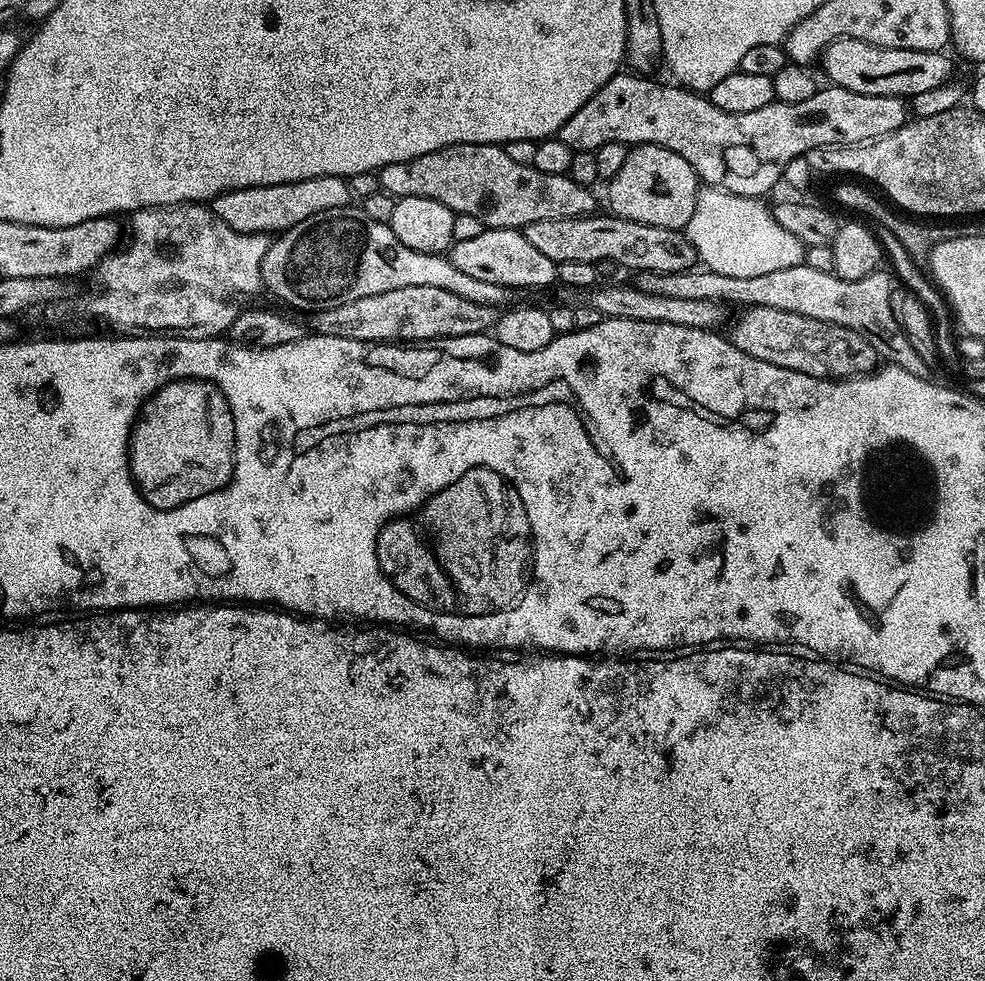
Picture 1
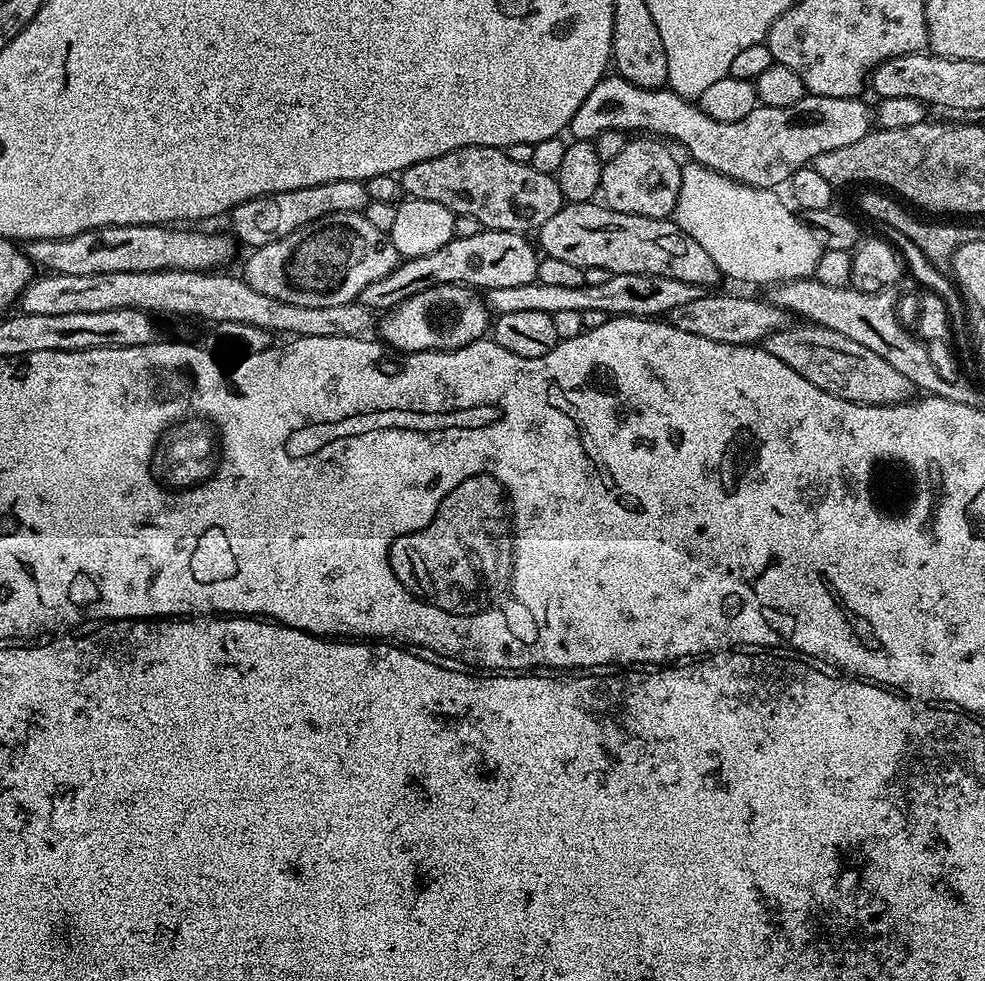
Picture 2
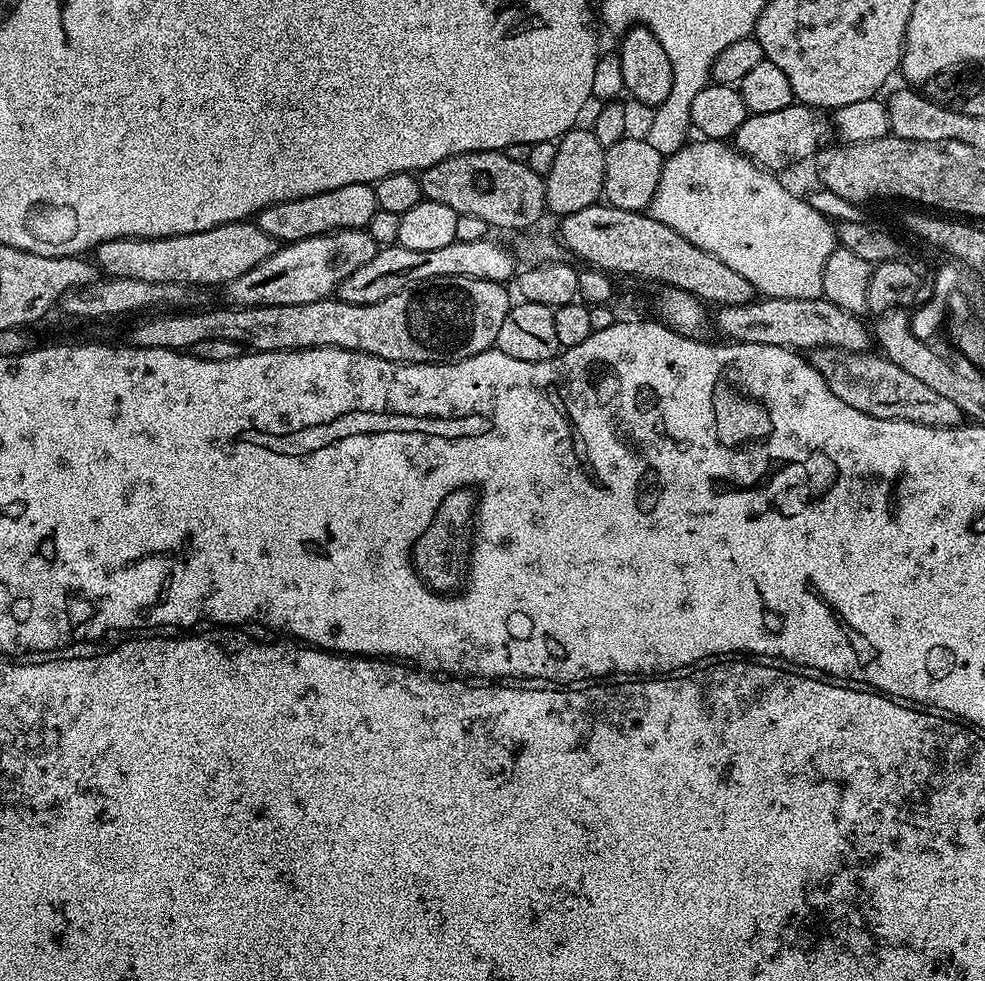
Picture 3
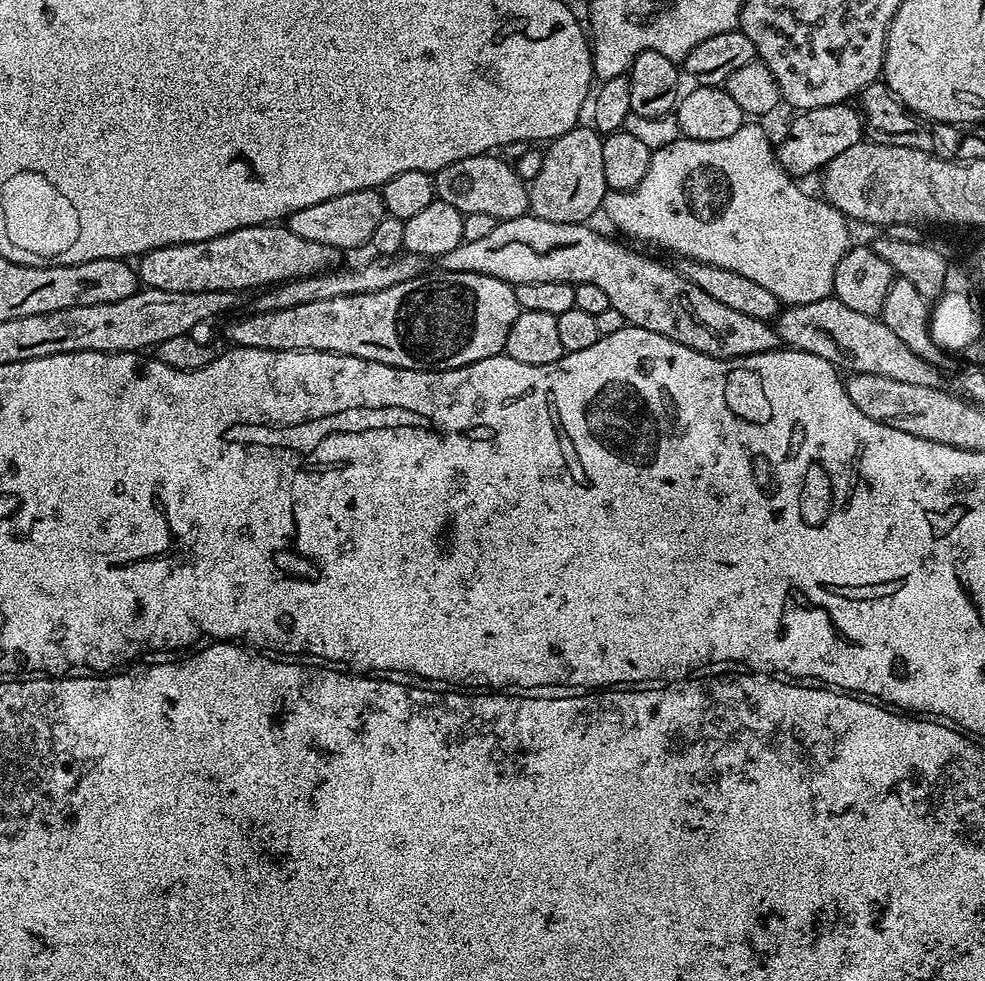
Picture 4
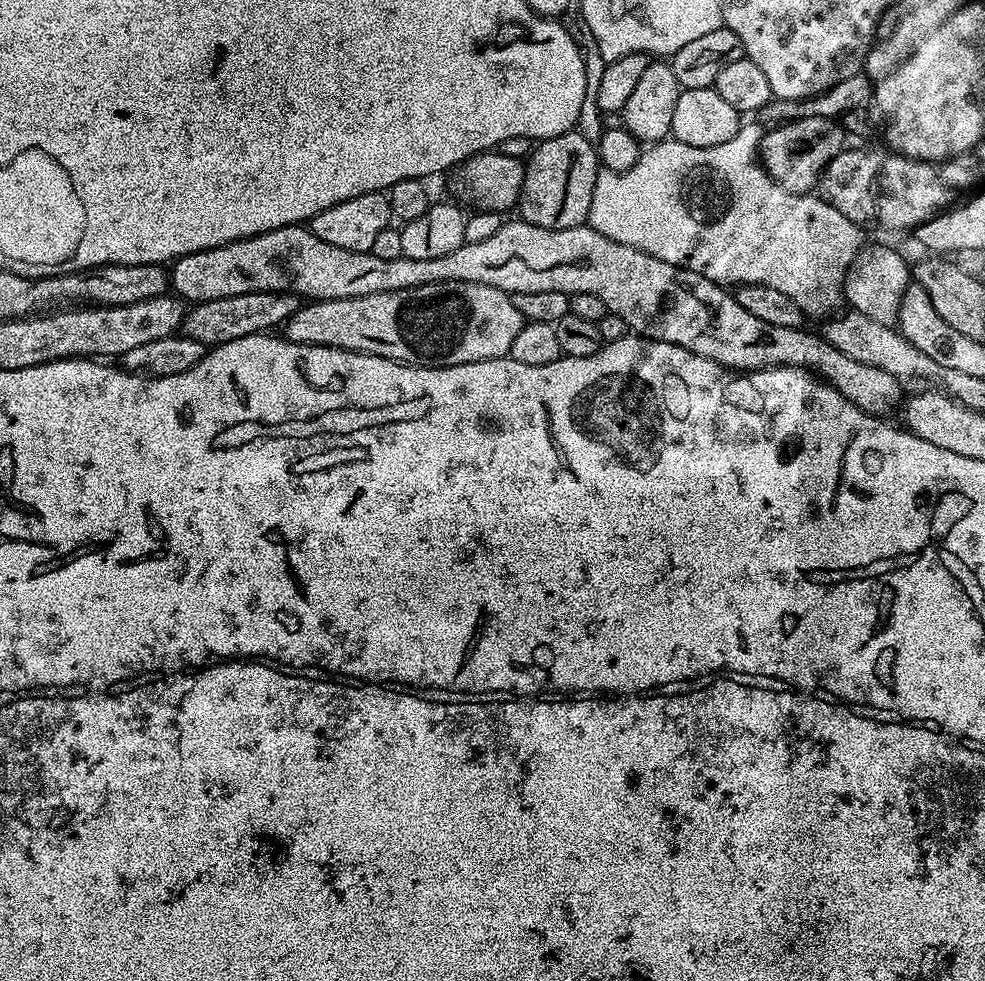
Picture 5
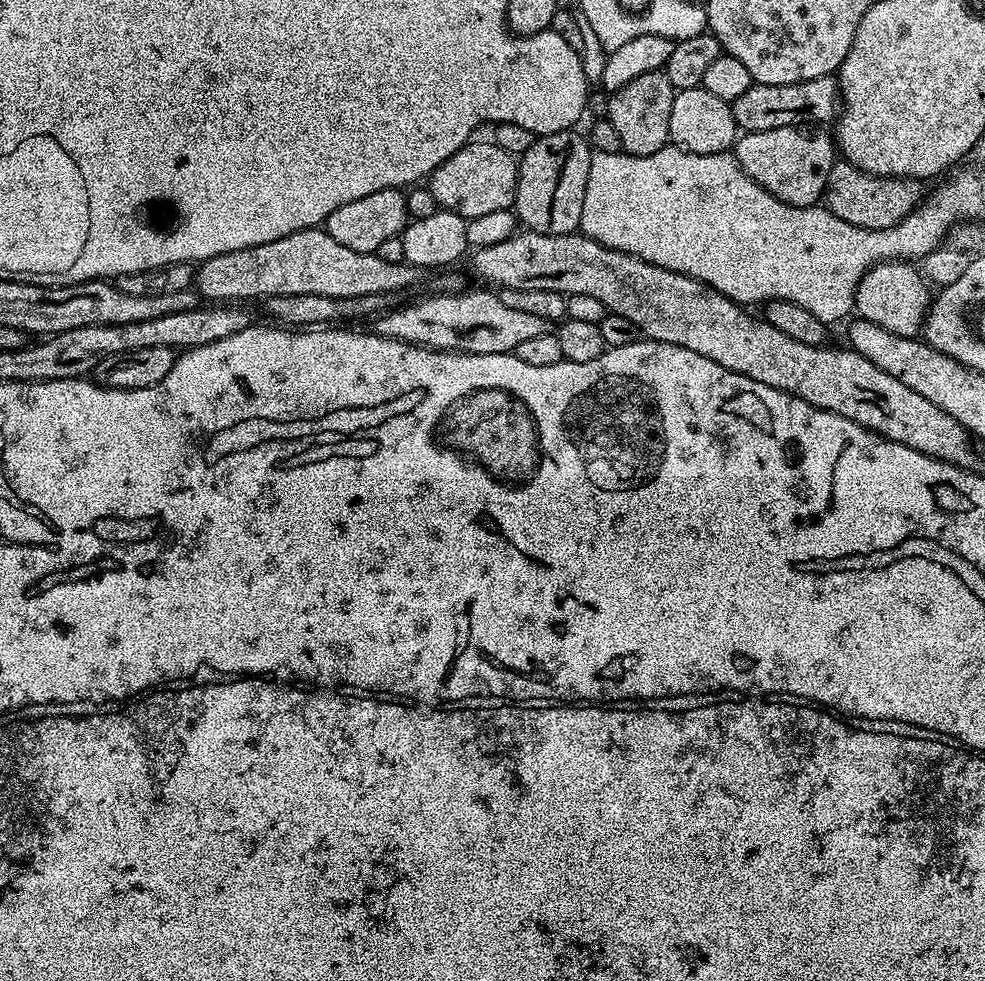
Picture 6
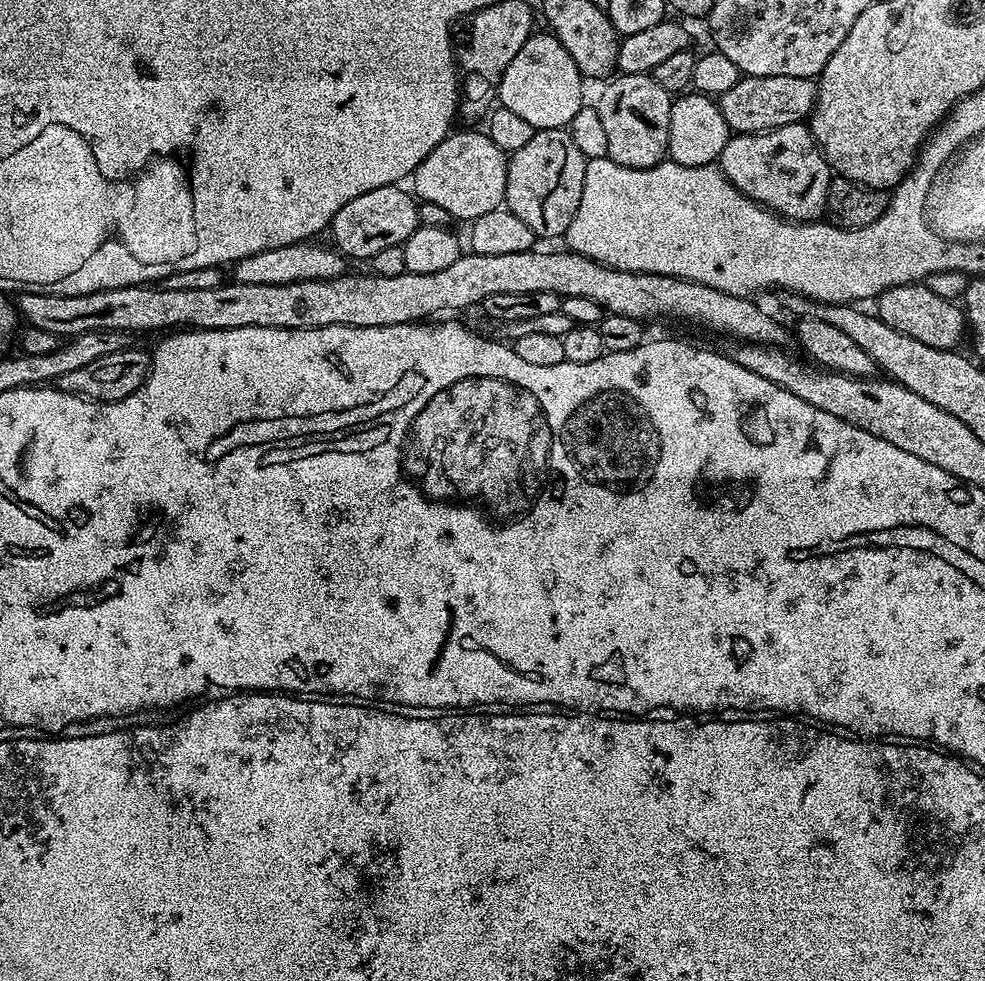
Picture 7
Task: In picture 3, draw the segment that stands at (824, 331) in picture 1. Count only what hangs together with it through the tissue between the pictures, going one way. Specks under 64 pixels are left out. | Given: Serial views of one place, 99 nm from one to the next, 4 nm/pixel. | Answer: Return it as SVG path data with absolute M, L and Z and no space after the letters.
M813 348L810 363L816 367L818 374L822 374L826 386L830 386L830 390L834 390L834 394L838 394L842 402L846 402L846 406L854 406L854 410L862 410L862 414L887 420L905 420L935 428L950 428L961 423L961 410L954 406L954 402L950 402L950 398L925 386L919 378L906 374L902 366L883 354L872 350L851 352L841 348Z

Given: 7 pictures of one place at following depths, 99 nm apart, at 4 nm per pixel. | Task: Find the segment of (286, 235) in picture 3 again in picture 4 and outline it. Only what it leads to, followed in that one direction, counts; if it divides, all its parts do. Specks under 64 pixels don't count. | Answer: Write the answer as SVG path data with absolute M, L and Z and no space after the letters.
M374 188L354 190L350 194L342 194L338 198L326 198L326 202L317 202L314 206L306 206L306 210L298 210L288 217L286 226L298 238L306 238L306 242L322 242L322 246L330 246L337 250L343 248L360 248L369 243L378 222L386 215L384 203L379 191Z

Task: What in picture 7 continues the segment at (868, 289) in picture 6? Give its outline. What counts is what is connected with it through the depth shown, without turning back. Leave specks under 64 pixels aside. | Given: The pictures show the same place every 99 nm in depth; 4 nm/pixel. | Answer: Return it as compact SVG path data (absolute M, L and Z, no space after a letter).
M924 282L904 284L901 288L890 288L875 301L875 315L882 322L894 326L902 334L923 342L925 346L934 346L938 350L952 350L956 343L966 336L966 317L953 301L938 294L927 287Z

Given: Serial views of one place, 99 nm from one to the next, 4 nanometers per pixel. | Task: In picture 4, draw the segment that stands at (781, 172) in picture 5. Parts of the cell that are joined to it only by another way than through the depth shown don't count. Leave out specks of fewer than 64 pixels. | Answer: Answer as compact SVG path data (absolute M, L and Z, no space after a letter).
M848 102L834 106L818 106L808 112L800 112L797 117L788 137L775 149L776 159L793 178L808 176L811 172L819 173L830 161L838 158L842 150L850 150L850 146L861 143L865 135L861 113Z

